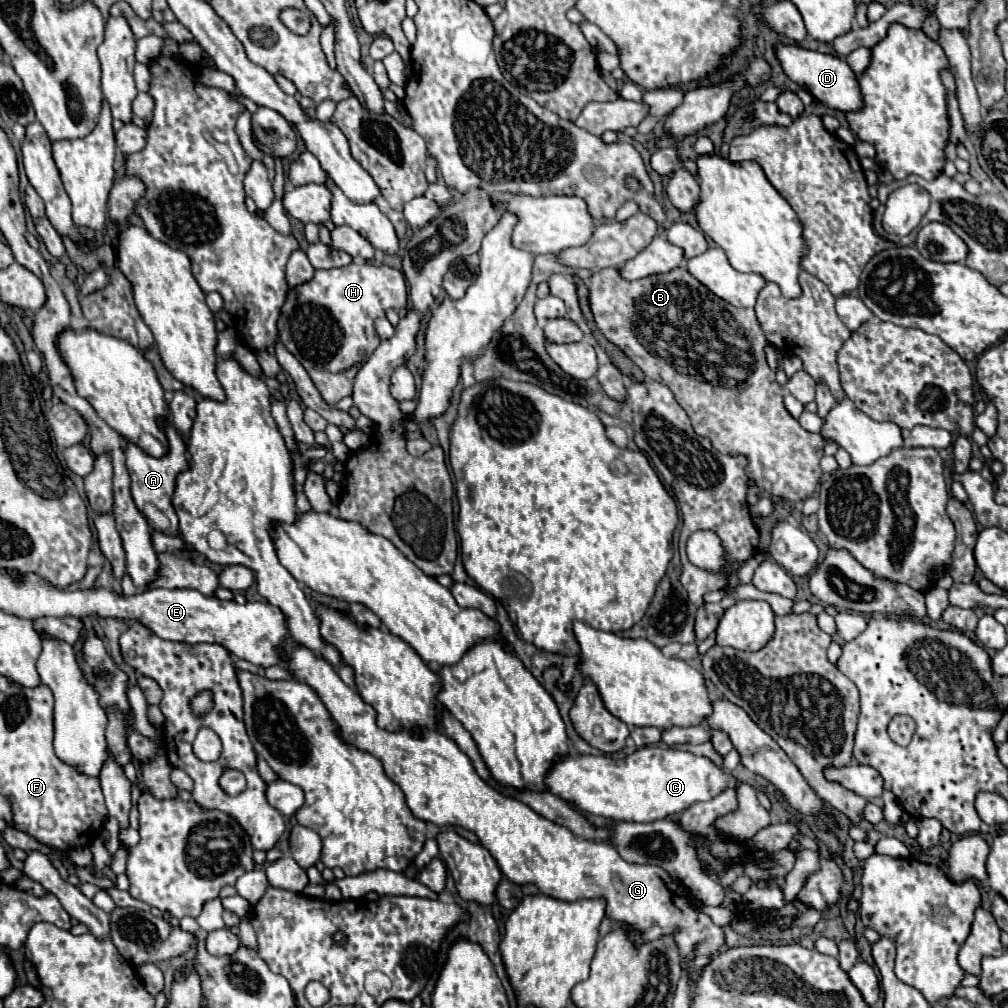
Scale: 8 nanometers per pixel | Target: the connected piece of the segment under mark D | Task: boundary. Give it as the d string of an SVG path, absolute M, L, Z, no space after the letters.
M776 43L774 53L788 75L794 83L804 87L808 93L812 93L820 103L824 103L830 109L840 109L840 111L854 111L862 105L862 95L858 89L858 81L848 67L846 61L842 61L836 55L830 53L820 53L820 51L810 51L798 45L788 45L788 43Z

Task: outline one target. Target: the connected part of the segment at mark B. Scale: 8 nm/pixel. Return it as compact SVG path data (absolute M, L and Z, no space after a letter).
M608 267L590 277L590 309L596 325L608 341L618 345L648 379L664 383L672 389L698 435L710 439L712 447L720 453L744 455L748 459L746 475L754 479L762 491L792 503L814 495L816 485L824 475L820 459L824 455L826 441L820 433L802 429L800 423L786 411L782 385L776 381L776 373L766 361L764 347L768 345L768 339L752 307L744 309L722 301L684 267L676 267L668 275L650 275L640 281L626 281L616 267Z

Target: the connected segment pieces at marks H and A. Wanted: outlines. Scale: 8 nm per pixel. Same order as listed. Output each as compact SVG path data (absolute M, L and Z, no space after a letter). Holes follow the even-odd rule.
M350 263L348 267L320 269L314 273L310 281L296 285L288 291L282 315L278 319L280 341L304 365L304 369L310 373L316 389L320 391L322 399L328 405L334 405L342 397L352 395L354 377L360 366L382 343L380 335L374 329L374 321L378 317L386 317L388 309L394 311L404 309L408 303L406 295L408 291L402 271L388 265L376 267L368 263L366 265ZM286 327L288 331L284 331Z
M158 419L158 421L160 421L160 429L166 433L166 439L168 439L166 455L164 457L152 457L144 449L140 449L136 443L126 443L126 447L124 447L126 467L128 467L128 473L132 477L132 487L130 489L132 489L132 497L134 497L136 507L142 511L146 501L154 503L170 519L168 533L176 535L178 519L176 519L176 513L174 513L174 507L172 507L172 493L174 493L176 475L186 469L186 445L182 441L182 437L176 433L176 429L166 419Z

